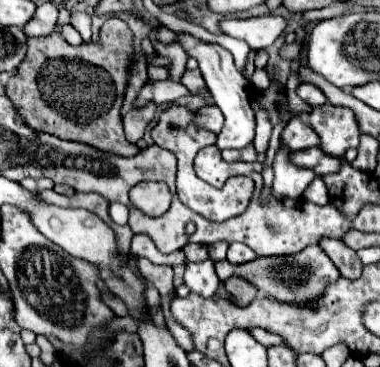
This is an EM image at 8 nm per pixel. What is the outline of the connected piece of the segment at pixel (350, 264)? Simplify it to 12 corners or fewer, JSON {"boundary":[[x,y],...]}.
{"boundary":[[341,239],[319,245],[341,277],[359,279],[361,259]]}

